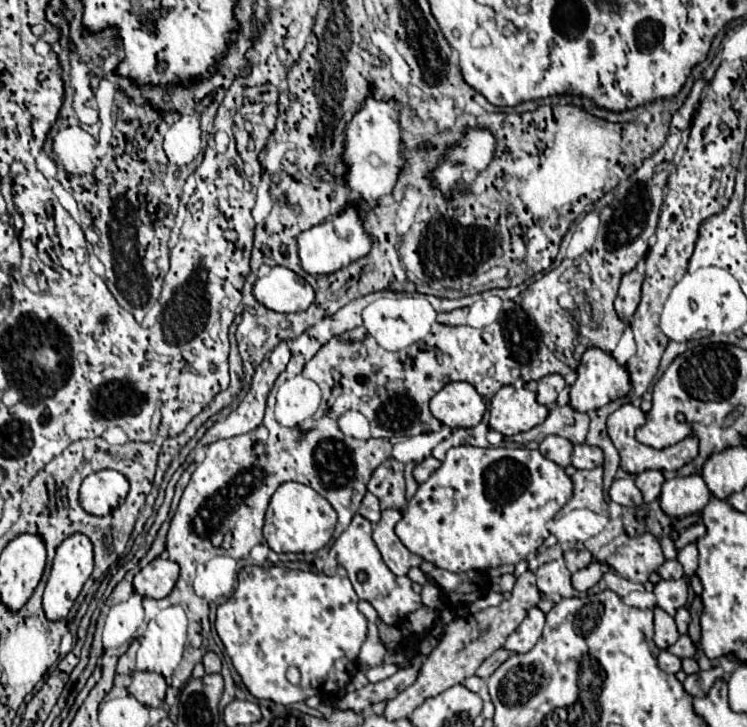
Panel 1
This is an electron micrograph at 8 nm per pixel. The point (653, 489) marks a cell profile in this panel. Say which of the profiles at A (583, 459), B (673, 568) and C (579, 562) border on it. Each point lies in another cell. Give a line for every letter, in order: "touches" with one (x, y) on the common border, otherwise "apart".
A: apart
B: apart
C: apart

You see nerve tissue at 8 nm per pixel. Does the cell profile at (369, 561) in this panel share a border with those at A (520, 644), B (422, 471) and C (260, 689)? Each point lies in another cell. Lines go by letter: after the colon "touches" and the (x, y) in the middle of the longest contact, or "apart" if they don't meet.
A: apart
B: apart
C: touches (347, 576)

